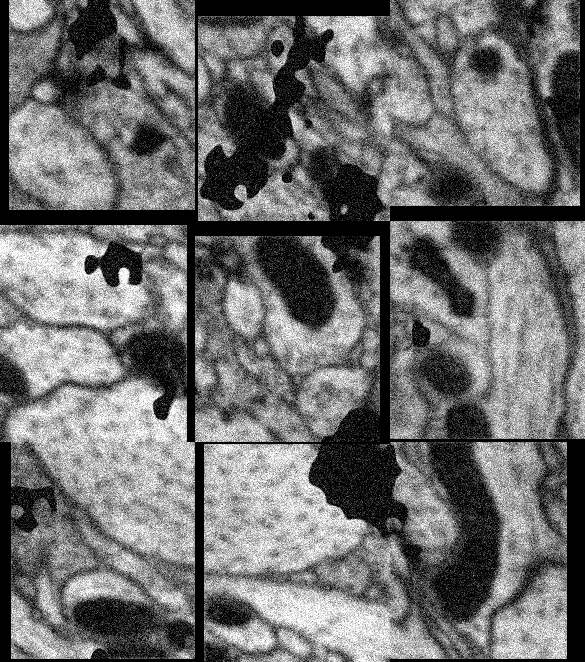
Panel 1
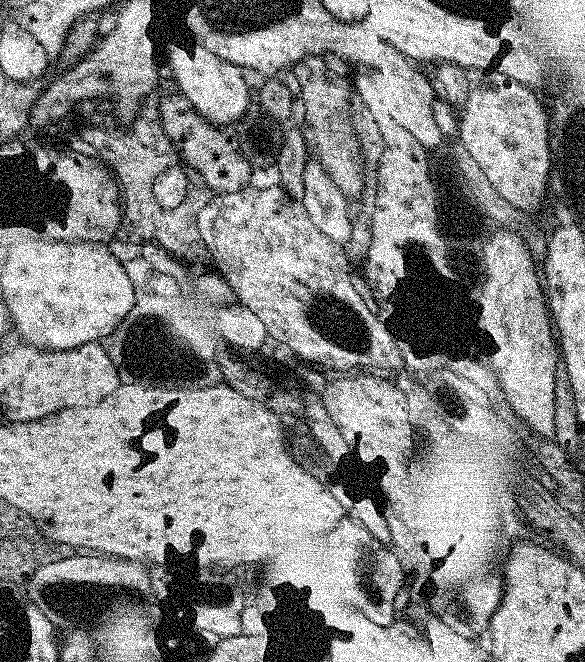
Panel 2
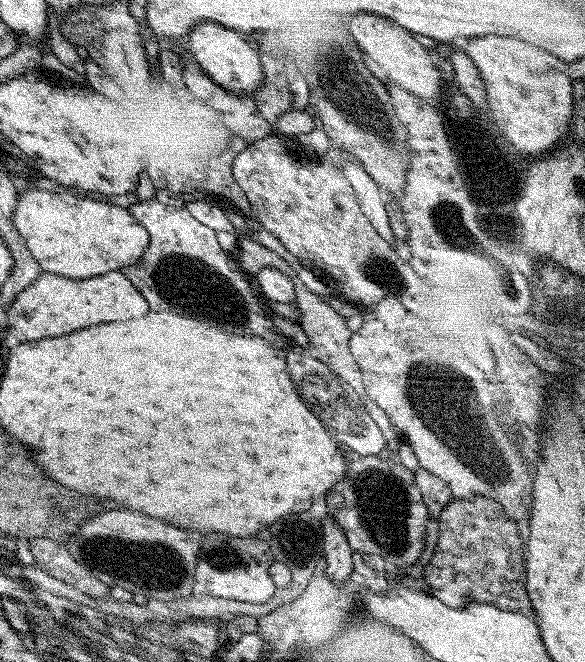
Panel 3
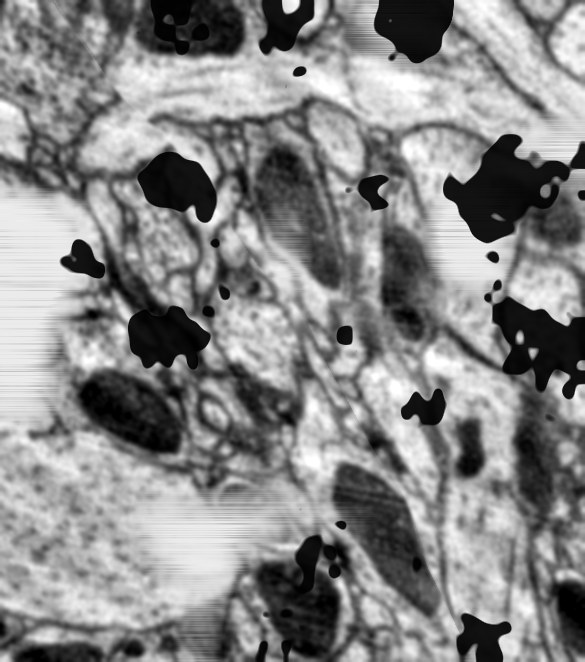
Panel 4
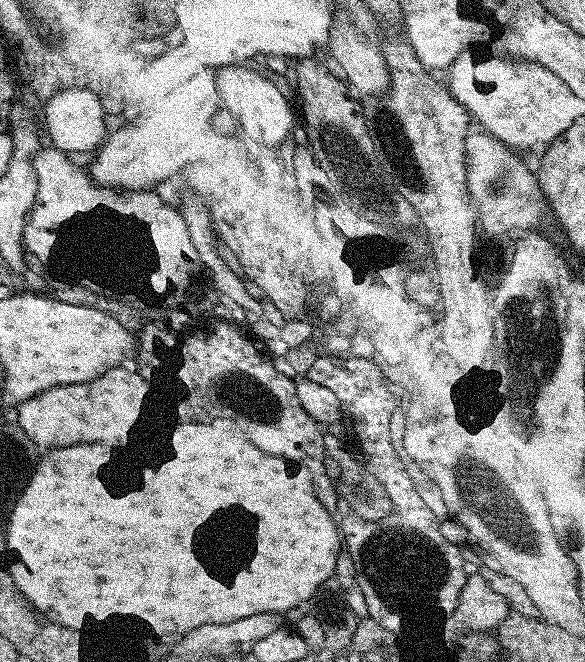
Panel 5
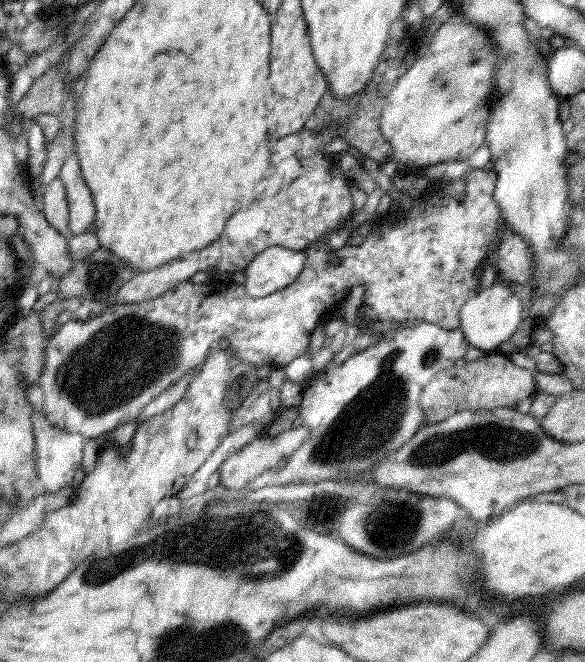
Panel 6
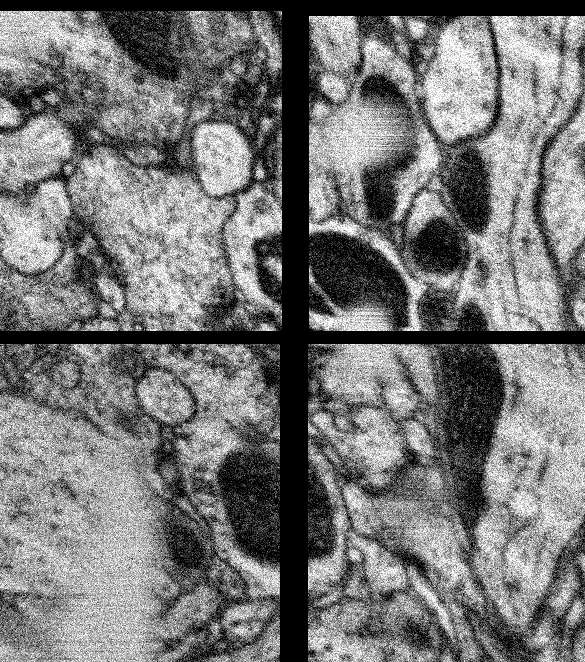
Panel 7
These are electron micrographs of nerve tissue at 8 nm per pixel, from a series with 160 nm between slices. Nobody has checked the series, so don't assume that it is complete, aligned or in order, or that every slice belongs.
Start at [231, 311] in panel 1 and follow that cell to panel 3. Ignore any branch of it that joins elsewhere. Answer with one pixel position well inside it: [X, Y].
[279, 287]

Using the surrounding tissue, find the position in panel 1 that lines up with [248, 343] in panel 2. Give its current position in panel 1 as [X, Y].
[257, 379]

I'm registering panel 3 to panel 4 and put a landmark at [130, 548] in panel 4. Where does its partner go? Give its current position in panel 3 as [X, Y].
[215, 432]

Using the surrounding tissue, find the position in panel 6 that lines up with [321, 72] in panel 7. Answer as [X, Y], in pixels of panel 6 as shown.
[564, 393]

